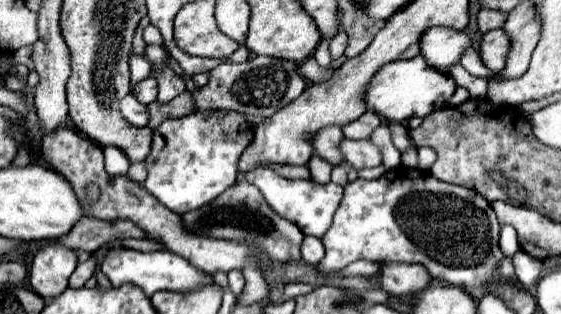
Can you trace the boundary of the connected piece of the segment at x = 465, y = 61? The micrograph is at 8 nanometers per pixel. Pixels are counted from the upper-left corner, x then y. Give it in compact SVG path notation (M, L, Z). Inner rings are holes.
M473 47L464 50L464 56L460 58L460 64L462 64L470 74L477 77L486 78L488 81L492 79L500 79L498 74L492 72L482 64L482 60L480 60L480 56L478 56L478 50L474 50Z

